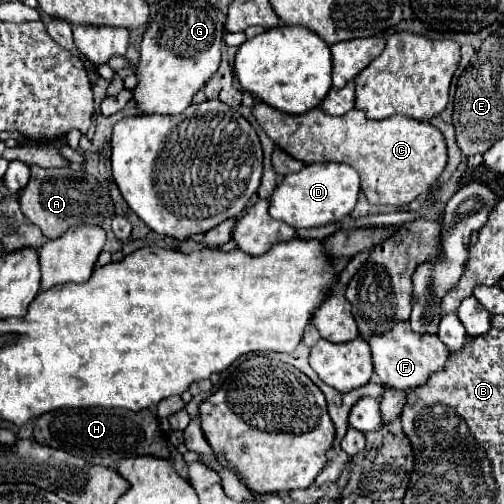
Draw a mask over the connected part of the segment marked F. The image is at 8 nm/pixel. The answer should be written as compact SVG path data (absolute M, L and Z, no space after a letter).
M398 322L390 332L370 338L368 344L372 348L374 372L378 374L380 382L402 392L410 392L426 384L434 372L444 370L446 358L450 354L436 334L416 334L410 328L410 322Z

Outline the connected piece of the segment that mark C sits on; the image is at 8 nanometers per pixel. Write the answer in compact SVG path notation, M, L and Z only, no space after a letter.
M256 98L254 116L266 134L296 160L314 162L344 162L360 174L366 200L376 206L408 206L440 178L446 166L446 142L438 128L430 122L420 122L408 116L390 116L384 120L368 120L362 110L350 110L344 116L324 114L320 108L302 116L282 114Z

